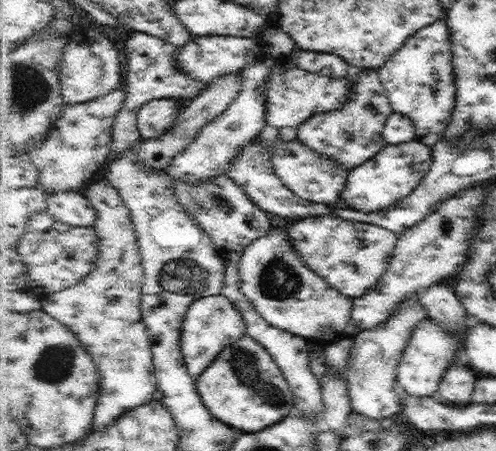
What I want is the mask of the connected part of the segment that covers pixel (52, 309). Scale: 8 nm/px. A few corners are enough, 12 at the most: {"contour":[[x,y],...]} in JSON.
{"contour":[[105,175],[88,184],[97,270],[44,295],[101,371],[97,432],[154,401],[133,213]]}

